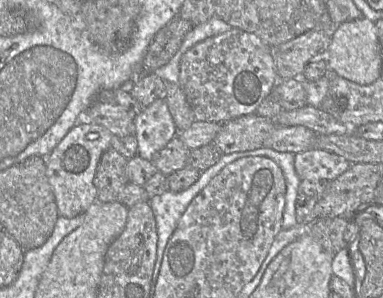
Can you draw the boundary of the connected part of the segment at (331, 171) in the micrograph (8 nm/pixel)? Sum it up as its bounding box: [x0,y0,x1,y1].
[294,149,351,181]

